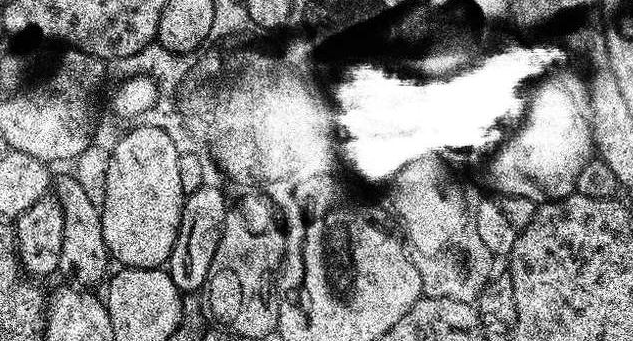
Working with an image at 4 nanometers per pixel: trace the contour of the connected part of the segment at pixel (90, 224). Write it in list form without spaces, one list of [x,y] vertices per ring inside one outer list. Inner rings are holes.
[[[67,173],[54,180],[53,194],[58,199],[65,217],[65,241],[61,243],[59,271],[68,271],[79,285],[102,284],[108,278],[109,256],[105,245],[105,233],[101,229],[100,204],[89,201],[87,194],[77,185],[74,174]],[[79,282],[79,283],[78,283]]]

